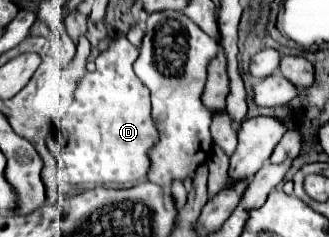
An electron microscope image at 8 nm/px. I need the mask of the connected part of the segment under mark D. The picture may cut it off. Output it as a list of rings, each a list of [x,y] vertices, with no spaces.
[[[117,36],[109,46],[97,56],[95,72],[85,72],[83,80],[77,84],[71,110],[61,120],[61,132],[67,136],[67,146],[59,154],[59,166],[63,170],[65,182],[69,184],[127,184],[139,182],[145,178],[149,168],[147,150],[157,140],[157,128],[151,120],[151,102],[147,86],[135,76],[133,62],[137,60],[139,50],[125,38]]]

